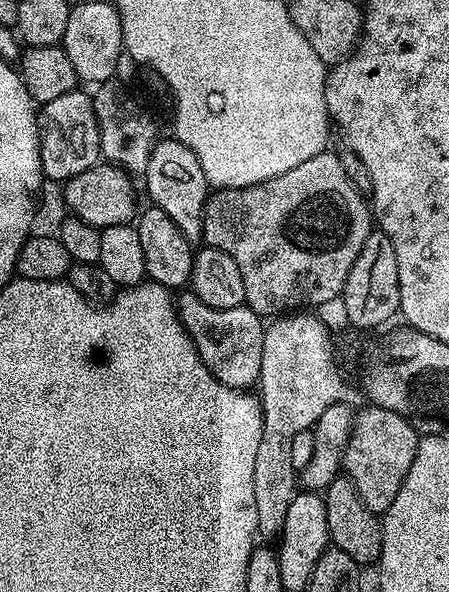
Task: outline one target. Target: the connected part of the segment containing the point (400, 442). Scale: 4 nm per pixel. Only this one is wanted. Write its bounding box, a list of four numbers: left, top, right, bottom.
[342,405,418,517]

